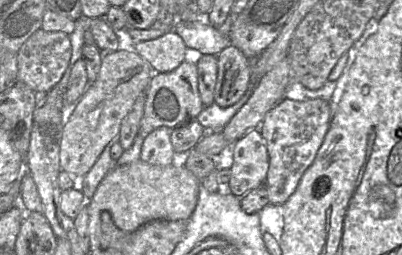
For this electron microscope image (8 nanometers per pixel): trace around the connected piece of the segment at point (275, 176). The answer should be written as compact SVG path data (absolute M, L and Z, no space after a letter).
M283 98L265 115L259 130L266 141L269 155L265 180L269 204L283 205L295 192L304 172L313 163L324 141L331 119L329 102L319 98L305 101Z

